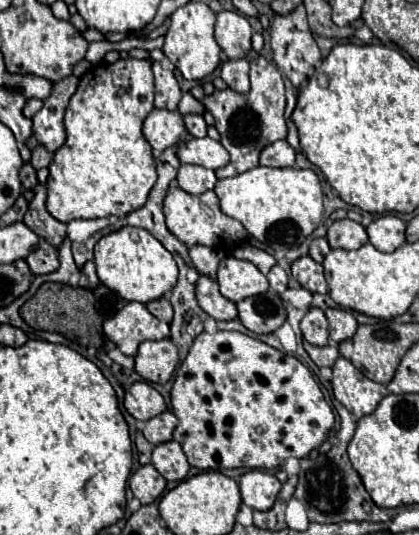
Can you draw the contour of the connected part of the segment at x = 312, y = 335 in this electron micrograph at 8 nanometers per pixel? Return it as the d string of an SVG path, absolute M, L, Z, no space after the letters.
M310 308L306 316L300 322L300 330L304 340L308 340L314 346L326 346L328 344L328 320L320 308Z

